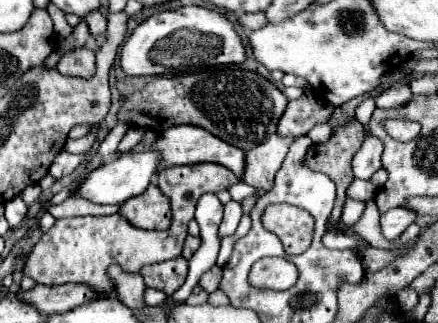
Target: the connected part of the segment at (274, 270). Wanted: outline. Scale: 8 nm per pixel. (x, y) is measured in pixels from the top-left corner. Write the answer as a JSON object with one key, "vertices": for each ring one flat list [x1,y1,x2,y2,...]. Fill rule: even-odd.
{"vertices":[[260,259,252,265,248,283,256,289,282,291,296,283,298,269,288,259]]}

